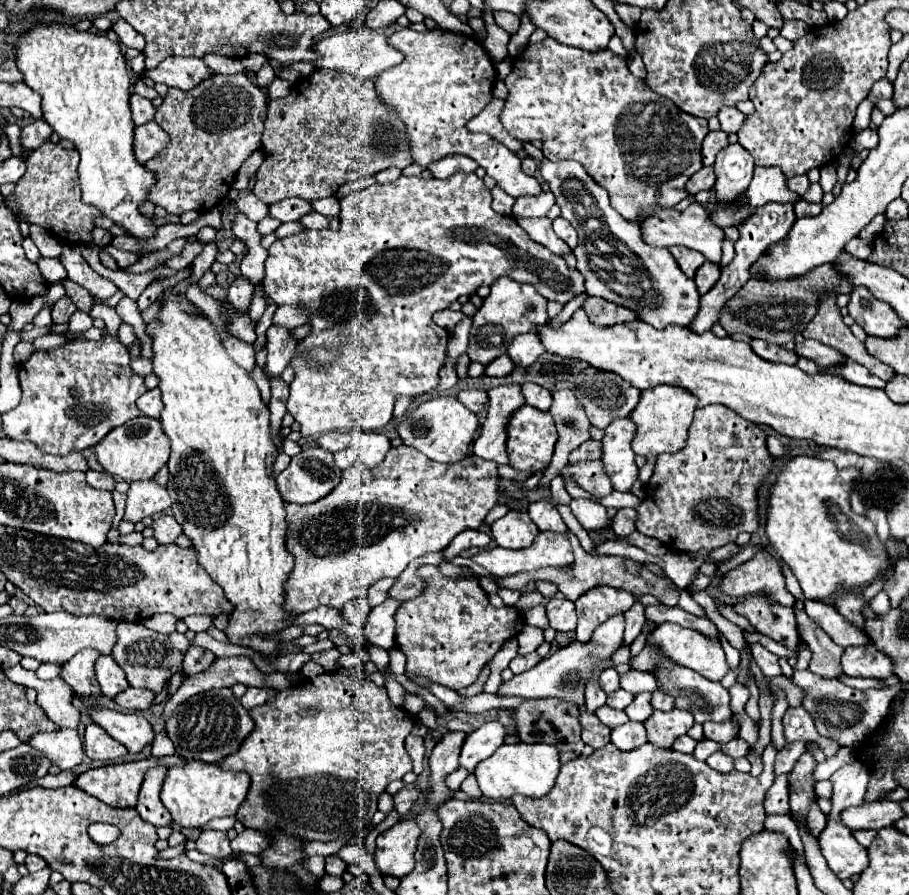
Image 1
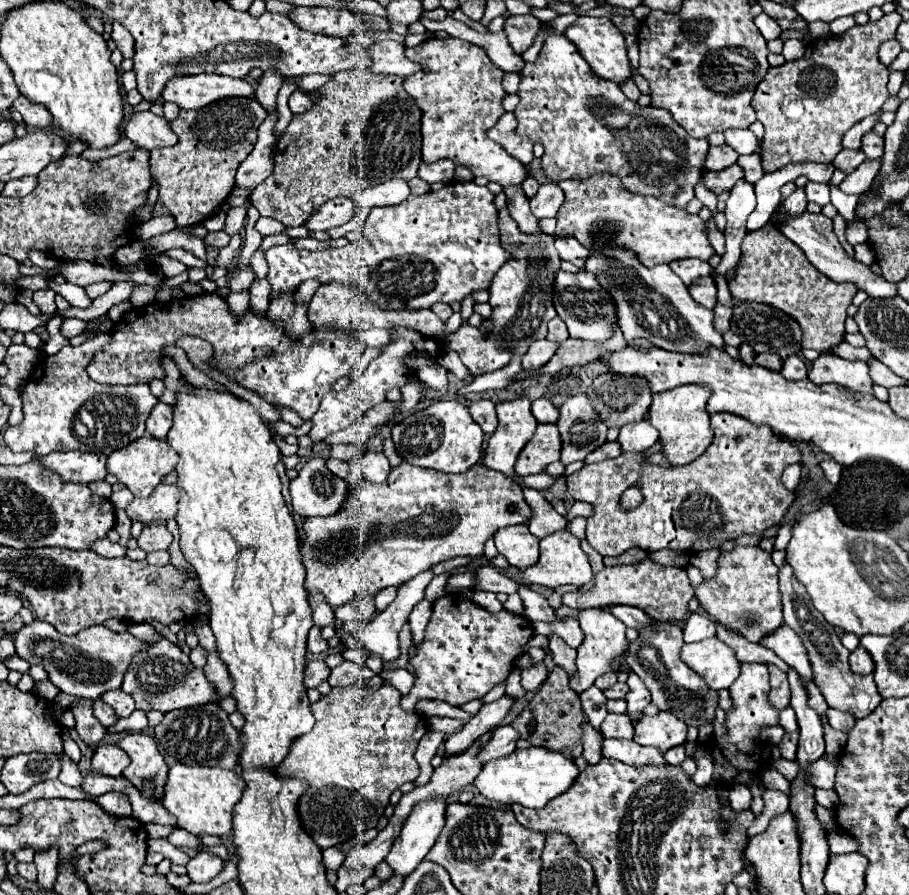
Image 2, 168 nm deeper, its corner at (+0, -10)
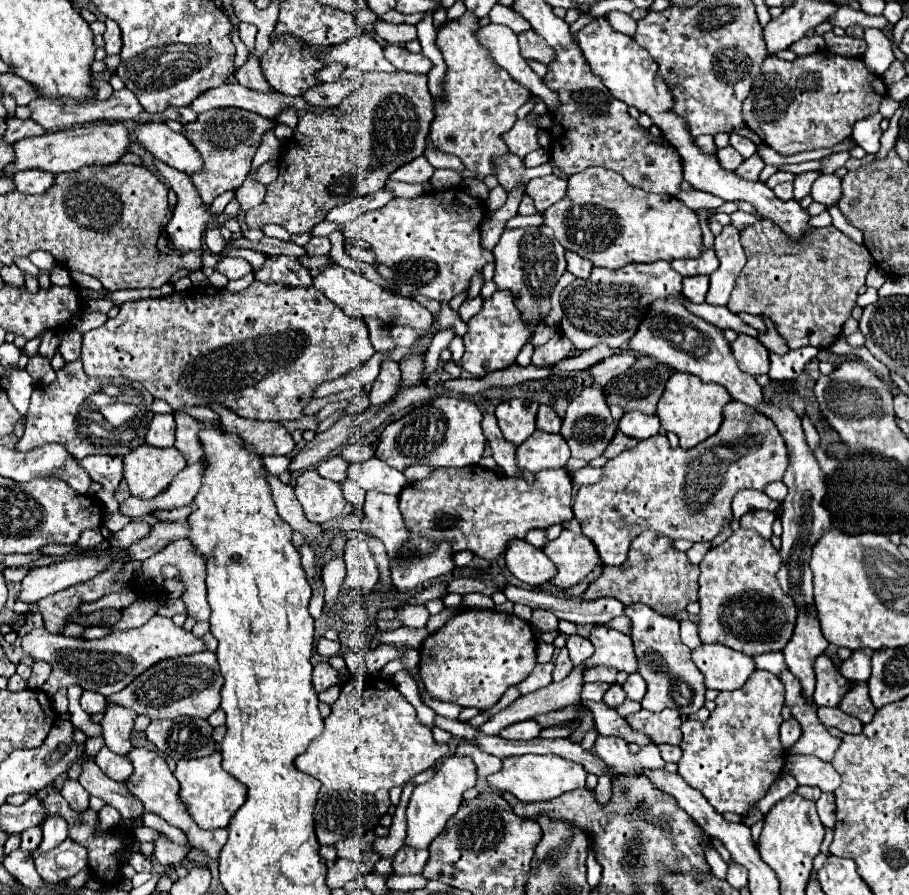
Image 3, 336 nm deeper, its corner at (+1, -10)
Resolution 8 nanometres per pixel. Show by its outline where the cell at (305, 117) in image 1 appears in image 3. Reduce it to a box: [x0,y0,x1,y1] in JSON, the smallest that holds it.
[245,72,435,234]

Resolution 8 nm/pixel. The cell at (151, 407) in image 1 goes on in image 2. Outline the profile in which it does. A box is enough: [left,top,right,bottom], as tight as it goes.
[146,402,172,440]

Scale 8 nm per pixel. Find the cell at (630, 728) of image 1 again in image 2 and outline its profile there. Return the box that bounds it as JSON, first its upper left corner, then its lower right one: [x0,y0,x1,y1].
[602,740,664,766]

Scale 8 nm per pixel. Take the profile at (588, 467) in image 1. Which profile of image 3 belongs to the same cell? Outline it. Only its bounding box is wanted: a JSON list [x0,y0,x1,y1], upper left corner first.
[573,402,789,566]

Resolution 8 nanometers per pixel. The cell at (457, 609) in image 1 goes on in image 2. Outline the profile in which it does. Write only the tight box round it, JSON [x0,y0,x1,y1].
[400,594,534,712]

